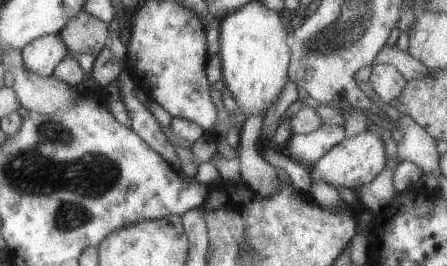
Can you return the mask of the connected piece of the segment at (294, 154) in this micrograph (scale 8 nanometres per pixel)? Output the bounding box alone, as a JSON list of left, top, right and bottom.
[280,123,345,167]

